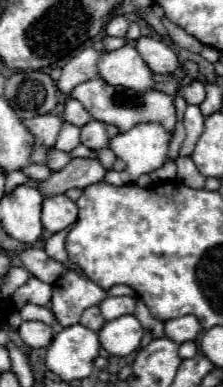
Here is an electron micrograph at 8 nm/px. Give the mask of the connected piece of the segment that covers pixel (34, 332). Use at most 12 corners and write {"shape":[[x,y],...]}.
{"shape":[[24,321],[18,333],[32,349],[48,347],[52,327]]}

